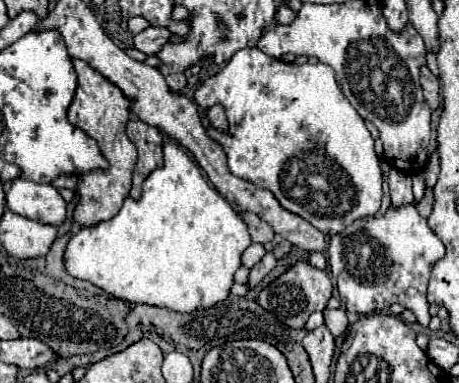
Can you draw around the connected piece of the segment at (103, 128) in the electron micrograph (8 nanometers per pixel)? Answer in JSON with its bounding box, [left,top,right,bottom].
[68,60,138,228]

